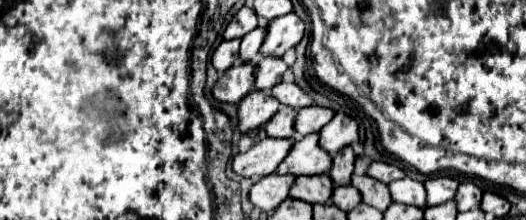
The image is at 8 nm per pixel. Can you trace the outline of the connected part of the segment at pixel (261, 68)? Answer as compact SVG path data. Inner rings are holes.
M272 56L256 58L256 88L270 90L278 82L282 82L284 72L288 70L288 64L284 60L272 60Z

